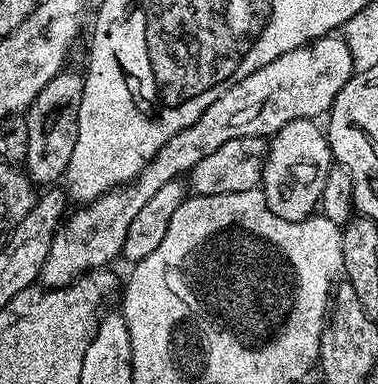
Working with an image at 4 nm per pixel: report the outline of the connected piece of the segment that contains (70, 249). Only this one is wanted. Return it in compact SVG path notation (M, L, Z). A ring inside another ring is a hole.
M327 36L316 38L313 42L308 42L305 46L296 48L292 52L284 52L284 56L276 56L276 60L272 60L272 64L264 64L264 68L252 72L252 76L244 76L244 80L240 80L240 84L232 84L232 88L228 88L228 92L224 92L224 96L220 96L220 100L212 100L212 104L208 104L208 108L204 108L204 112L200 116L200 120L196 120L196 124L176 132L176 136L172 136L172 140L168 140L168 144L164 144L164 148L158 150L158 155L138 173L138 177L134 181L109 190L108 193L100 195L96 200L79 205L78 211L71 218L69 215L59 225L50 245L48 260L44 260L41 285L46 288L68 286L75 282L79 276L85 274L87 270L101 270L109 267L110 261L114 257L117 259L122 253L124 236L128 236L128 227L132 225L132 219L140 212L140 208L144 208L144 203L158 189L164 188L164 184L185 175L196 164L200 164L200 160L204 160L204 156L212 156L212 152L216 152L216 148L228 144L228 140L240 140L240 136L256 136L257 138L273 136L277 130L284 128L284 124L288 124L292 120L321 119L321 114L323 117L336 100L340 88L344 88L344 84L348 84L348 80L354 77L355 73L352 52L345 39L340 36Z

